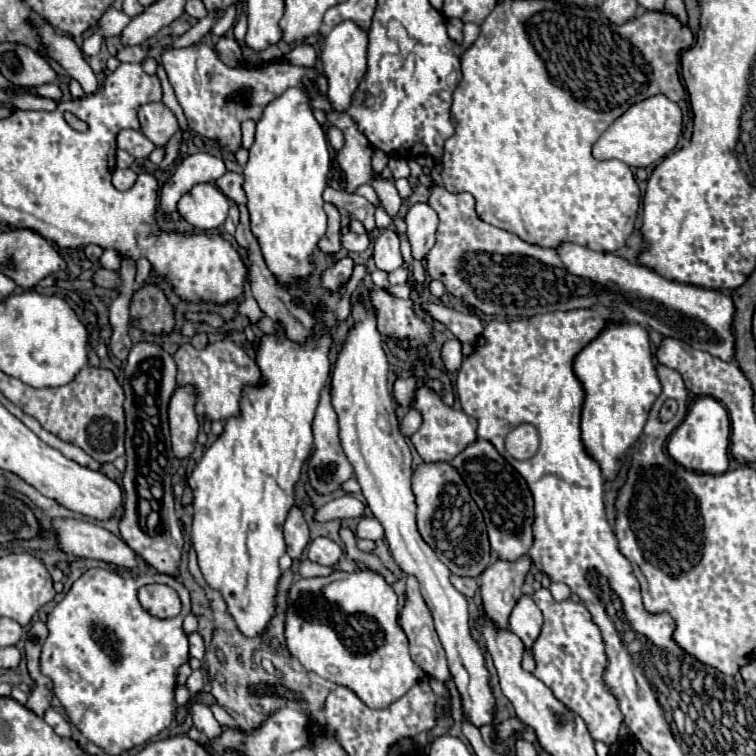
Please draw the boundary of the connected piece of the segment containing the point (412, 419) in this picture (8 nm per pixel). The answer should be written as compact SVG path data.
M411 407L409 413L407 413L407 415L403 417L403 421L401 421L401 433L407 435L407 437L413 435L413 433L421 427L421 421L423 421L423 419L421 419L419 411L417 411L415 407Z

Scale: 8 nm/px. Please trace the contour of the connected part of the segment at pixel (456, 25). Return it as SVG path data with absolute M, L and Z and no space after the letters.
M447 19L447 31L449 31L449 37L457 43L461 43L463 35L461 35L461 29L463 29L463 21L461 19Z

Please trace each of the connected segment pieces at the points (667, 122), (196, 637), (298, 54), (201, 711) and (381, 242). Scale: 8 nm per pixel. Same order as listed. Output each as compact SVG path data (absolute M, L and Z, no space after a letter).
M653 95L645 101L631 105L593 145L593 155L599 161L619 159L629 167L649 167L661 161L679 141L683 129L683 113L677 103L667 99L665 95Z
M193 633L189 635L189 655L203 661L203 655L205 655L205 645L203 645L203 639L199 633Z
M301 43L297 45L289 55L287 55L287 61L293 63L293 65L303 65L303 67L313 67L315 61L317 61L317 51L313 45L307 45L307 43Z
M193 701L191 703L191 709L189 709L191 717L193 717L193 725L207 737L207 739L213 739L217 735L221 735L221 725L215 721L211 709L203 703L197 703Z
M385 229L377 239L375 239L375 251L373 251L373 259L377 269L381 271L395 271L397 267L403 265L403 257L399 251L399 239L397 233L393 229Z

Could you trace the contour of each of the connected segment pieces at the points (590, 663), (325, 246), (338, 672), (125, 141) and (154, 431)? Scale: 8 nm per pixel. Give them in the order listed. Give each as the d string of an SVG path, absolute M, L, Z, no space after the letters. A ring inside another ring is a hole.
M549 589L535 591L533 601L537 603L537 607L545 617L543 631L531 649L537 663L533 675L541 679L563 705L567 705L585 721L595 741L603 741L605 745L611 745L619 735L623 715L619 711L619 703L615 695L611 695L611 689L603 679L603 671L609 659L605 653L605 643L599 627L593 623L591 613L583 603L573 599L555 601Z
M325 203L325 213L329 217L329 227L327 227L327 233L325 237L321 239L319 243L319 249L325 253L325 255L335 255L339 253L341 249L341 227L339 227L339 211L335 205L331 203Z
M337 571L329 577L297 579L291 585L285 611L285 645L289 653L303 663L305 671L313 671L319 677L333 681L335 685L349 687L371 709L389 707L401 699L419 679L425 677L423 669L413 663L409 655L407 635L397 625L397 595L393 587L373 571Z
M125 129L117 135L117 147L133 155L137 161L145 159L155 149L155 145L143 133L131 131L131 129Z
M155 343L133 345L127 365L123 369L125 389L125 459L127 469L123 473L123 515L119 521L123 541L153 569L173 575L183 549L183 531L179 527L173 491L171 491L171 437L167 423L167 407L173 391L177 389L177 365L169 353Z

